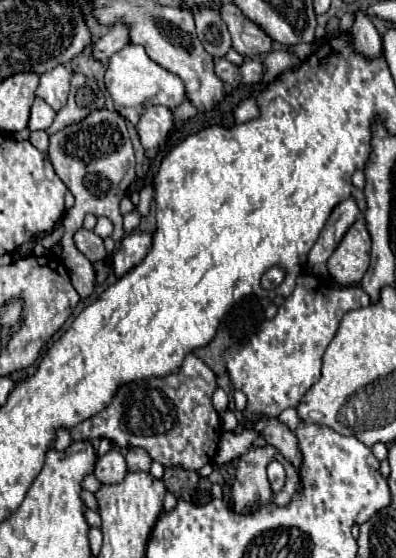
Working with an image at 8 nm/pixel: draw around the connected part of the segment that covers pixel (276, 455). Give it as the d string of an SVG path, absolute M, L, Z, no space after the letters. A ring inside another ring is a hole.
M266 445L266 447L250 447L248 453L244 453L240 459L238 459L238 467L236 467L236 477L234 477L234 485L232 485L232 501L234 501L234 507L238 513L250 509L250 507L256 507L256 505L264 505L268 501L274 501L276 505L286 505L290 501L290 497L294 495L294 491L298 489L298 473L296 473L296 467L272 445ZM270 459L278 459L284 467L286 467L286 485L280 493L272 493L270 489L270 483L268 483L268 477L266 477L266 465Z

